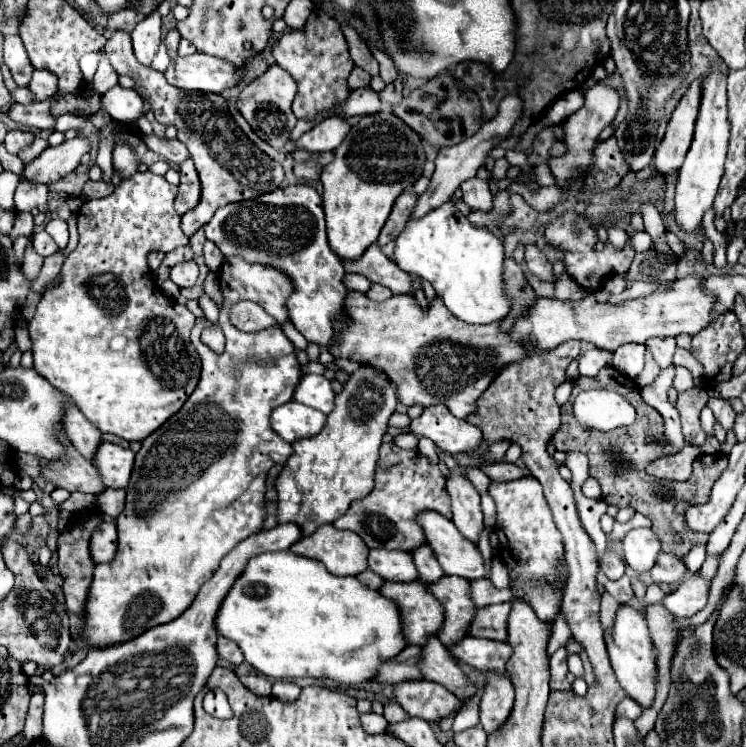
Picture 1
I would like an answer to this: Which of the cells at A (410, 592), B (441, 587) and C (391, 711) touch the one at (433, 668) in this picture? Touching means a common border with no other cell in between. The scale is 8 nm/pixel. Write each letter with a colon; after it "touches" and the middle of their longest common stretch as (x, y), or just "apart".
A: touches (428, 637)
B: touches (442, 643)
C: apart

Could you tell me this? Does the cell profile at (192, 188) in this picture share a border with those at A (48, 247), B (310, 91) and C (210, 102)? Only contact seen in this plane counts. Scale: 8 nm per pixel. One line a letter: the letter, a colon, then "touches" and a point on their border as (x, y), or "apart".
A: apart
B: apart
C: touches (199, 183)

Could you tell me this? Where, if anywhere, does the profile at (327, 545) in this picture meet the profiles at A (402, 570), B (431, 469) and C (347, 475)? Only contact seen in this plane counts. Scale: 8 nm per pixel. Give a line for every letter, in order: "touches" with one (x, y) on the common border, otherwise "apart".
A: touches (367, 560)
B: touches (354, 532)
C: touches (316, 529)

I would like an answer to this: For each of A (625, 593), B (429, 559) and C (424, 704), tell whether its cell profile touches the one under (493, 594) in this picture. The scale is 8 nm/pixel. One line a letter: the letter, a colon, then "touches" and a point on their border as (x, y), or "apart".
A: apart
B: apart
C: apart

